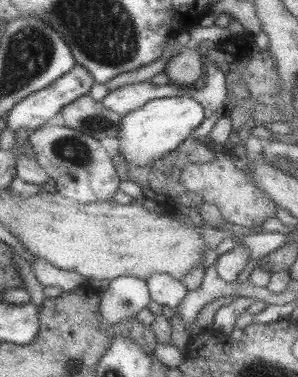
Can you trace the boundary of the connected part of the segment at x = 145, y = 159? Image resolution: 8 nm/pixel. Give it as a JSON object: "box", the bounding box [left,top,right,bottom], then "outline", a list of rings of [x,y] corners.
{"box":[117,95,207,170],"outline":[[[188,95],[160,97],[146,101],[141,107],[122,115],[119,124],[119,147],[117,151],[123,160],[136,170],[147,167],[153,160],[161,158],[165,153],[173,151],[179,142],[189,137],[207,114],[196,99]]]}

